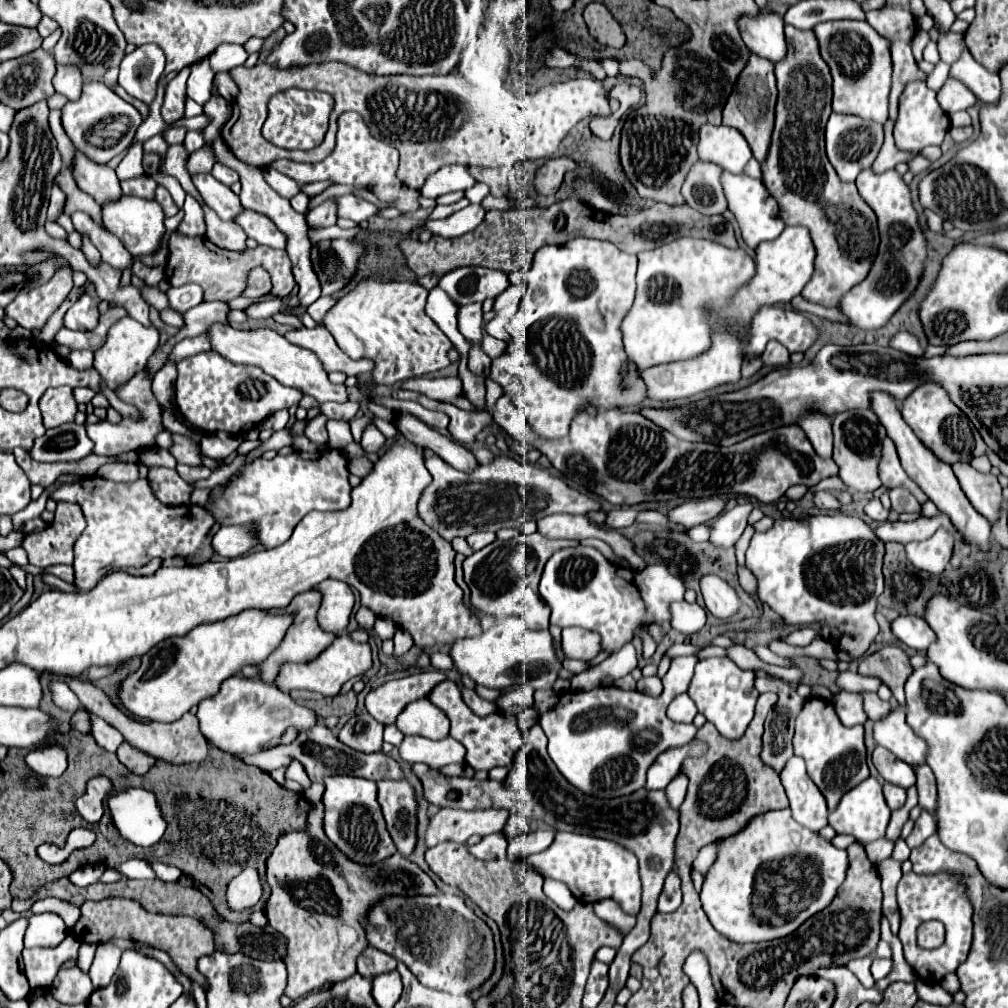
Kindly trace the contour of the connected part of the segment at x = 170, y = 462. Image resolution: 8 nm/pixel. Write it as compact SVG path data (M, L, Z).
M160 447L146 449L146 451L138 453L138 461L142 465L150 465L150 467L168 467L168 469L176 467L174 455L168 449L160 449Z

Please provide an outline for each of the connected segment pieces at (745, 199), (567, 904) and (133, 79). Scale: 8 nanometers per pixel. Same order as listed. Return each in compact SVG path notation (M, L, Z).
M724 171L722 185L724 185L726 199L728 199L728 209L736 215L736 221L742 229L742 237L748 247L756 249L756 245L760 245L760 241L774 241L786 229L786 223L780 217L780 205L768 193L768 189L764 187L762 181L756 181L748 175L734 175L734 173Z
M546 879L546 883L544 883L544 893L546 893L560 909L564 909L564 911L570 911L570 909L576 905L576 899L572 897L570 889L568 889L564 883L560 883L560 881Z
M146 43L128 53L120 63L118 85L126 93L146 105L152 103L158 87L158 79L164 73L164 53L158 45Z

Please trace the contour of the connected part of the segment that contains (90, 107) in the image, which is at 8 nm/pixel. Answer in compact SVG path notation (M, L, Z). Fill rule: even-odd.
M90 81L90 83L86 83L86 85L84 85L84 89L82 89L82 95L80 95L80 99L78 99L78 101L74 101L74 103L70 103L70 101L68 101L68 103L62 107L62 125L64 125L64 131L66 131L66 135L68 135L68 137L70 137L70 141L74 143L74 147L76 147L80 153L84 153L86 157L92 157L92 161L100 161L100 163L108 163L108 161L110 161L114 155L118 155L118 153L120 153L120 151L122 151L122 149L124 149L124 147L126 147L126 145L132 141L132 137L134 137L134 133L136 133L136 129L138 129L138 125L140 125L140 123L142 123L140 111L138 111L134 105L130 105L128 101L124 101L122 97L118 97L114 91L110 91L110 89L108 89L108 87L106 87L102 81ZM118 115L120 115L120 121L108 121L108 129L106 129L106 125L104 125L104 119L108 119L108 117L118 117ZM98 123L102 123L102 125L104 125L104 129L94 129Z

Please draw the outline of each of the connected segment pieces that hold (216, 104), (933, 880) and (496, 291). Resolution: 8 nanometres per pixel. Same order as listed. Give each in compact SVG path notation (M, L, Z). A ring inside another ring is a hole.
M210 95L210 99L202 105L202 109L204 109L202 115L206 115L210 121L200 133L204 135L206 143L214 143L216 137L220 137L220 129L228 121L228 117L232 113L232 107L230 107L230 103L224 97Z
M908 873L900 879L898 885L898 905L902 913L898 937L904 945L904 957L908 965L924 983L940 983L948 973L956 971L958 965L966 961L972 945L972 905L966 897L966 891L960 887L958 879L950 877L948 873L922 877L916 873ZM930 919L938 919L946 927L946 941L938 949L924 949L916 941L916 929Z
M460 267L446 273L438 285L458 307L462 307L498 297L510 285L510 281L502 271L486 267Z

